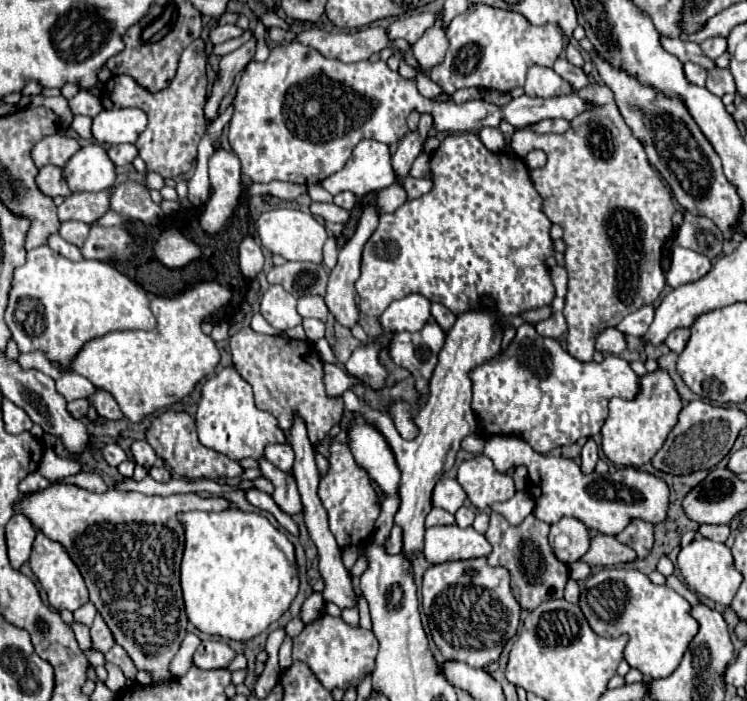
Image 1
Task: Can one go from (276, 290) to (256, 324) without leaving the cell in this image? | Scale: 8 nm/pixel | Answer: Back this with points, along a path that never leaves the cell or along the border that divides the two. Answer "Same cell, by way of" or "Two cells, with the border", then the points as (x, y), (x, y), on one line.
Two cells, with the border (260, 312), (261, 315), (263, 315), (263, 317), (265, 317), (265, 319), (274, 328), (277, 328), (278, 330), (285, 332)

